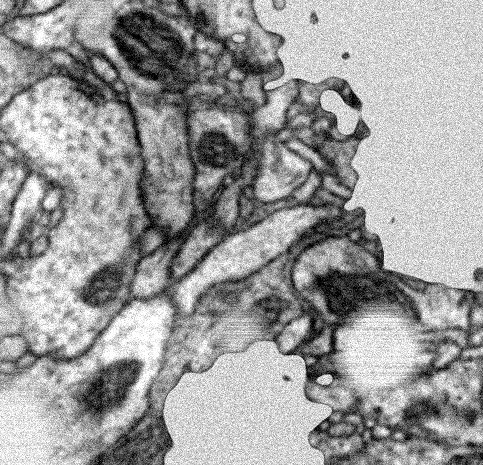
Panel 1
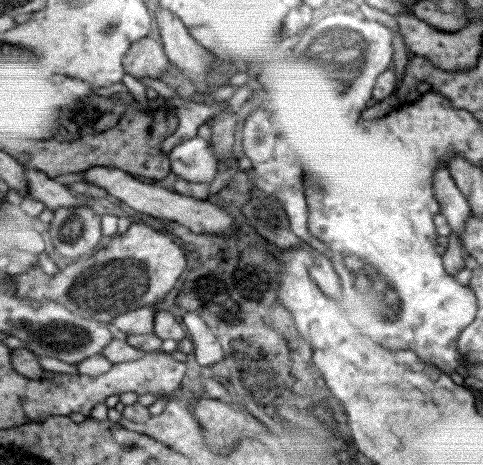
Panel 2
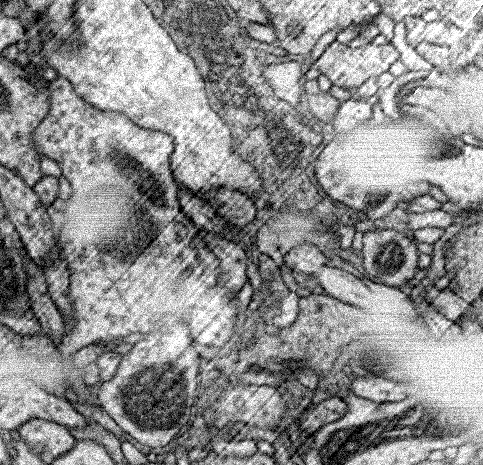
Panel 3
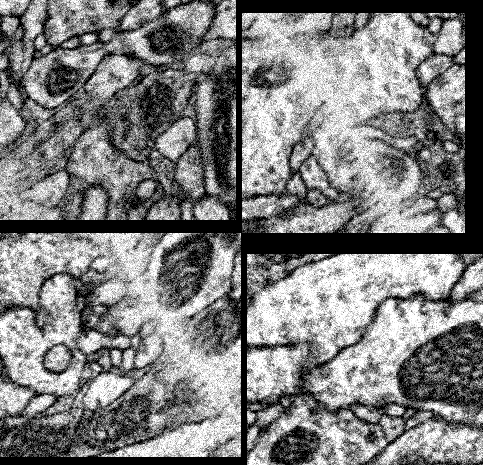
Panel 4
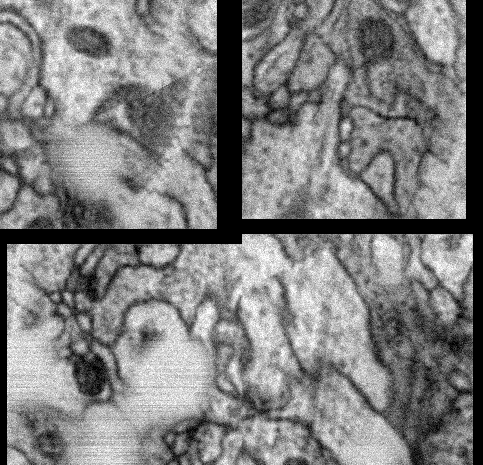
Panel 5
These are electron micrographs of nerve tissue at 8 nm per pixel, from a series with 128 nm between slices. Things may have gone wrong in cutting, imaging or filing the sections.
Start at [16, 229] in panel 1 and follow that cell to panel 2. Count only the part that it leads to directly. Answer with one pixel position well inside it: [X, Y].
[453, 205]

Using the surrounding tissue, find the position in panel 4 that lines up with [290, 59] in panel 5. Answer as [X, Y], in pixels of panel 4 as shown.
[227, 160]

